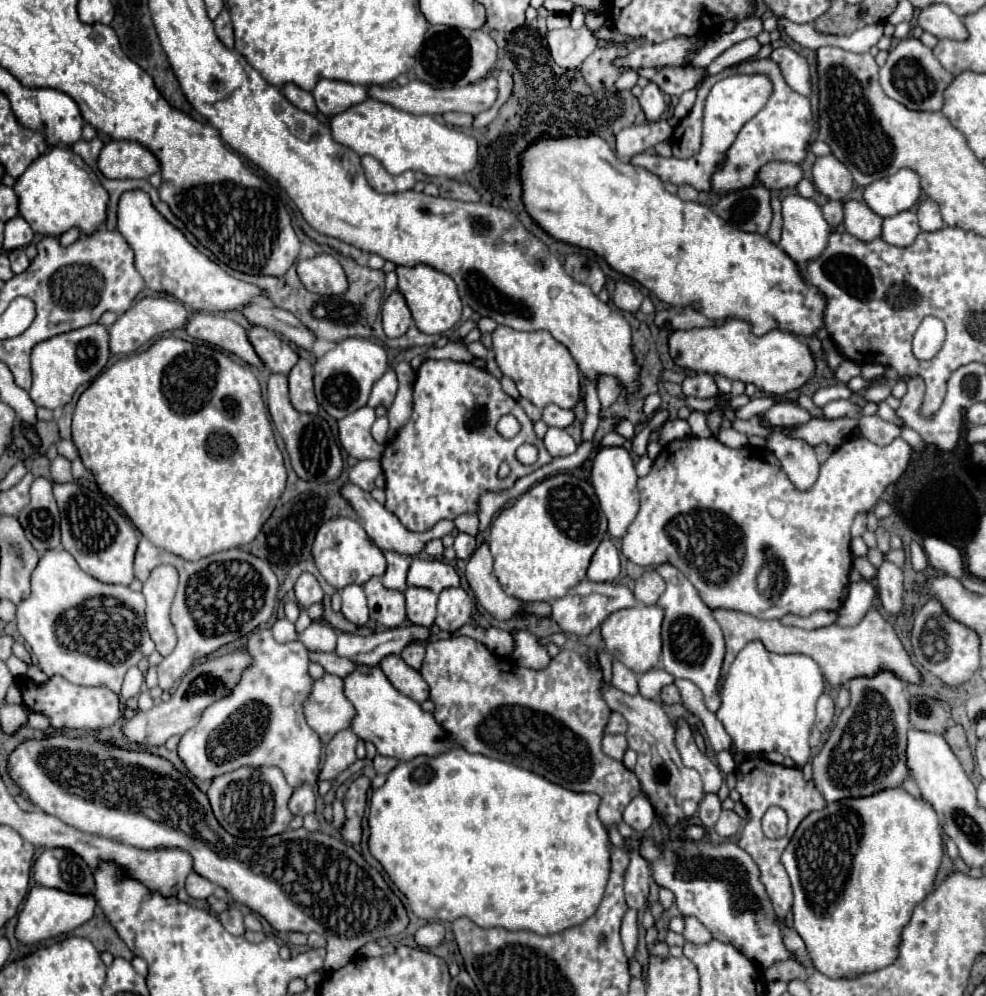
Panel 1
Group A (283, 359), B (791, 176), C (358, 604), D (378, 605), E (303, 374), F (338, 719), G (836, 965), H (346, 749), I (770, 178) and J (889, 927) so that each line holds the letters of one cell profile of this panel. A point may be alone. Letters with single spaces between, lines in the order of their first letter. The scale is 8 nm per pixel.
A
B I
C
D
E
F
G J
H

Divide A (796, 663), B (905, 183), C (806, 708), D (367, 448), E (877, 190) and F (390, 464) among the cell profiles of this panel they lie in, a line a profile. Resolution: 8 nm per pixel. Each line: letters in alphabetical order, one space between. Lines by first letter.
A C
B E
D
F

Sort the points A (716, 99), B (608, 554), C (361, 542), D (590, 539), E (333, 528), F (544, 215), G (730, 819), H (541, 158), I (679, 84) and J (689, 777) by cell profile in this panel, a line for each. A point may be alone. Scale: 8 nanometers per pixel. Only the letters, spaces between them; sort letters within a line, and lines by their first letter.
A
B
C E
D
F H
G
I
J

